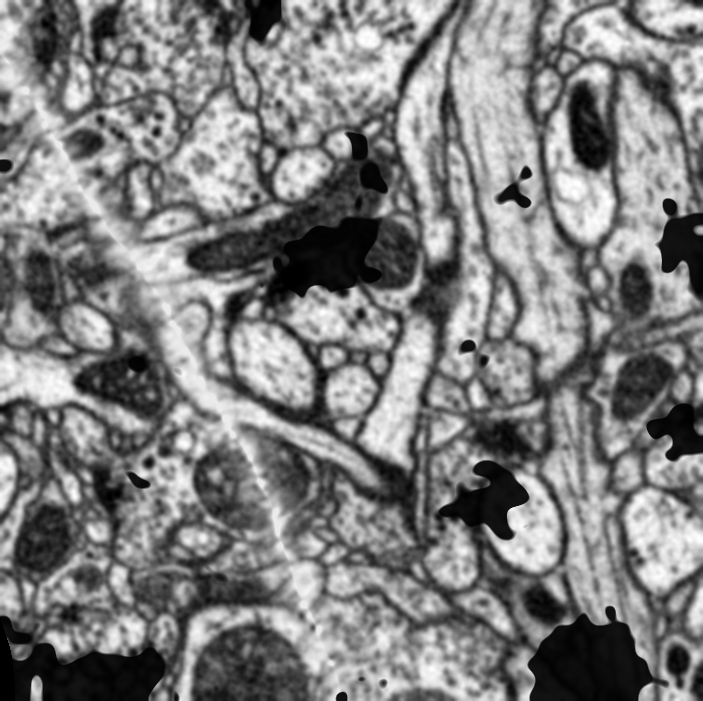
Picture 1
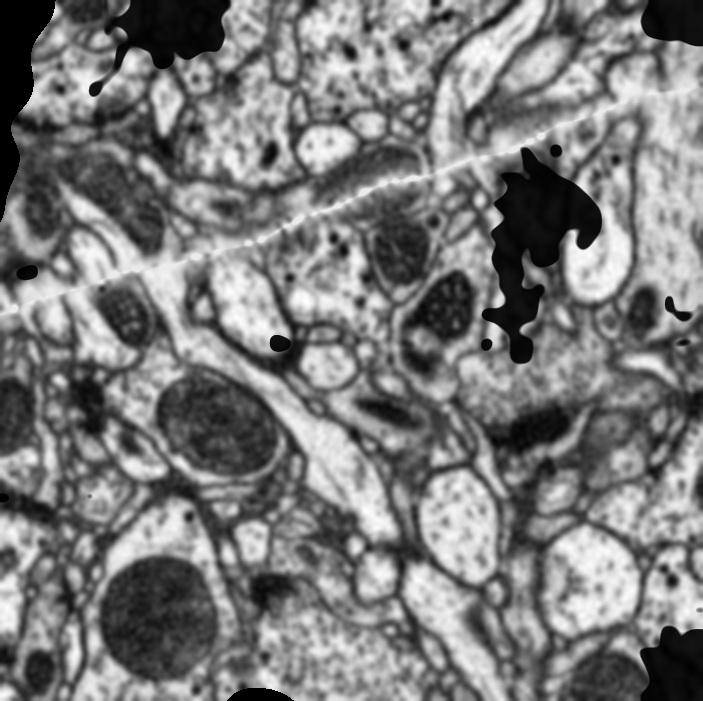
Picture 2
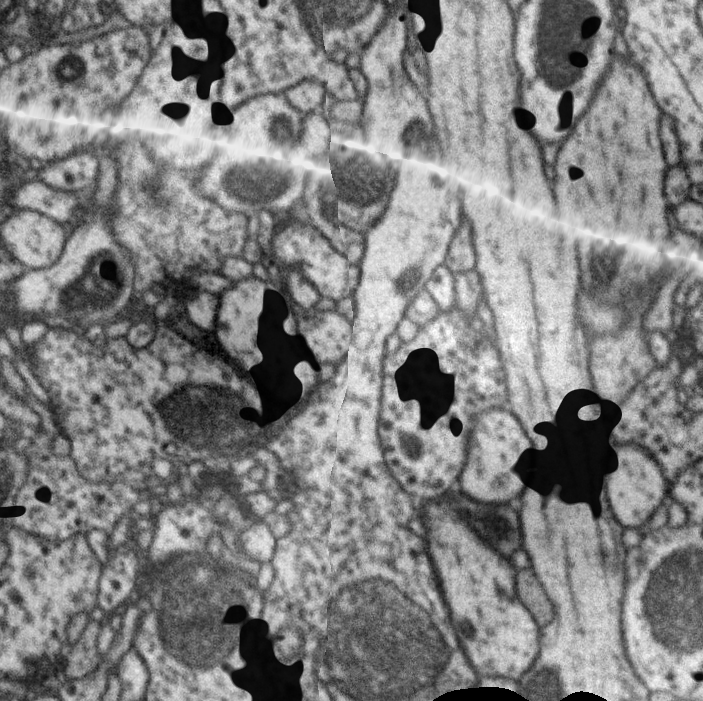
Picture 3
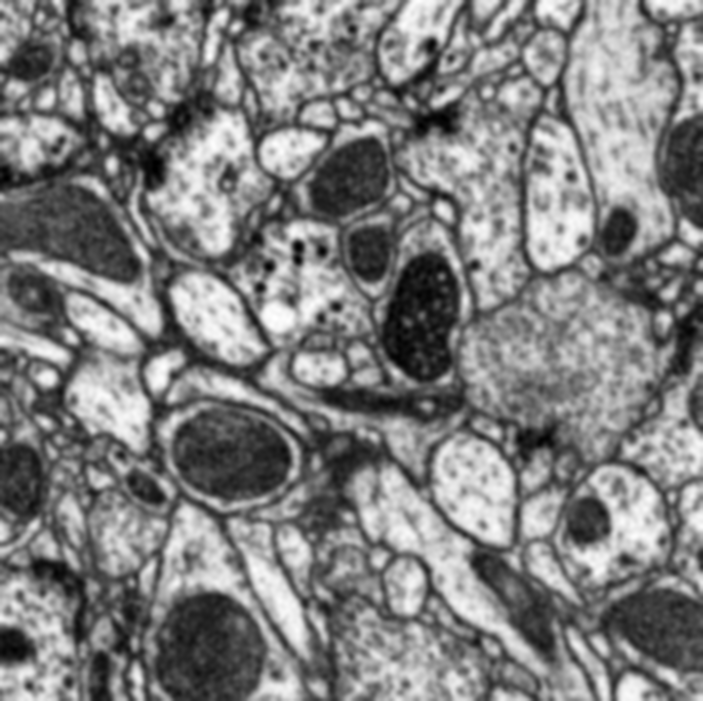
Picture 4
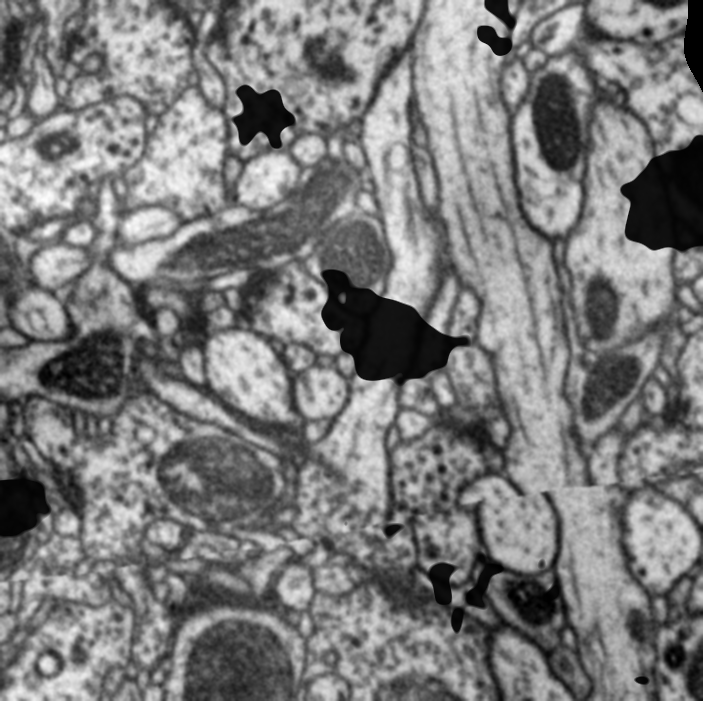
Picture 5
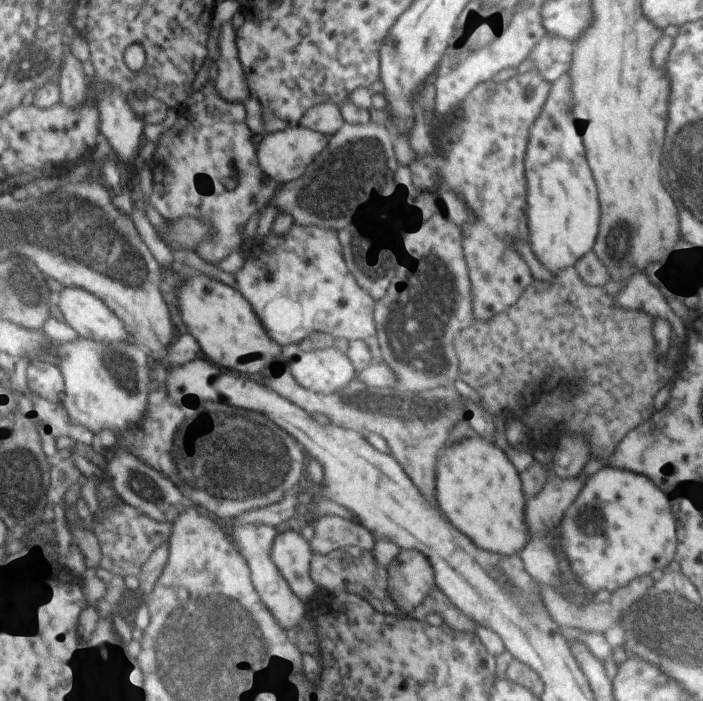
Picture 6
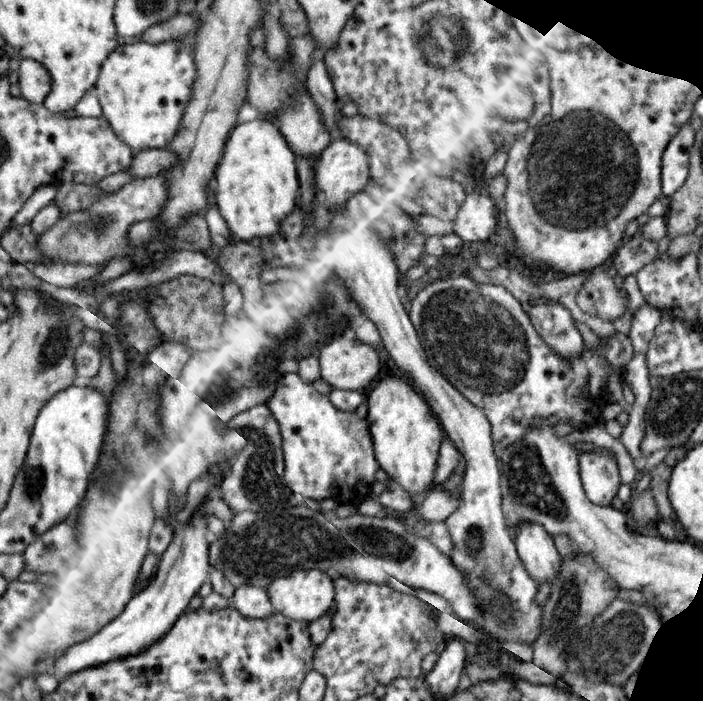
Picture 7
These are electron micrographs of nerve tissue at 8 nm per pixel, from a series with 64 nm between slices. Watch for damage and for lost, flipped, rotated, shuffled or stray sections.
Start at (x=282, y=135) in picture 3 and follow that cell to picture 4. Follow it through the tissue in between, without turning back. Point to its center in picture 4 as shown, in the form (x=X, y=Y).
(x=286, y=154)

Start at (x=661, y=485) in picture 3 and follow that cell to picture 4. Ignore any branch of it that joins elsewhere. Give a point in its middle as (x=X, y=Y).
(x=616, y=526)

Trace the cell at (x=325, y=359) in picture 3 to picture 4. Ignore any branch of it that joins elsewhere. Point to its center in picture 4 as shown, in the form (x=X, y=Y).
(x=324, y=369)

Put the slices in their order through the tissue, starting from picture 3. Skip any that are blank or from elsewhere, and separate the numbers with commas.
3, 5, 1, 7, 2, 6, 4

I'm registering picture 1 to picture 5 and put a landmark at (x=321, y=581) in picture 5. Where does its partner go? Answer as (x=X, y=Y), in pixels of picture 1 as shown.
(x=328, y=581)

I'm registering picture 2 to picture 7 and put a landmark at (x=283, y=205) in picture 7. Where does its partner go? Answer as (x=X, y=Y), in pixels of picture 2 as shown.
(x=430, y=516)

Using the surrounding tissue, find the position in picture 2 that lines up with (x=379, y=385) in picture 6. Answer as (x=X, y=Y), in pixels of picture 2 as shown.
(x=377, y=388)

